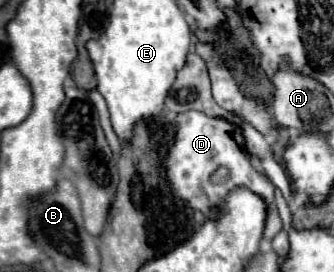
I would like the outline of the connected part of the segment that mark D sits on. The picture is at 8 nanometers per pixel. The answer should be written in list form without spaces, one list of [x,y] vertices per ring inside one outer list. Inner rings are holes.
[[[197,110],[177,116],[177,138],[175,138],[173,150],[169,150],[169,170],[165,170],[165,174],[169,174],[169,184],[173,186],[173,194],[181,194],[181,198],[185,198],[185,200],[189,200],[187,198],[189,186],[193,186],[191,192],[199,194],[197,204],[201,206],[205,216],[213,216],[211,206],[221,204],[221,198],[225,198],[225,194],[229,190],[233,190],[233,186],[249,186],[249,190],[253,190],[255,194],[261,194],[265,198],[265,202],[269,204],[265,240],[271,240],[281,230],[281,220],[279,220],[279,214],[277,214],[275,202],[273,202],[275,186],[265,176],[257,174],[253,170],[253,166],[249,164],[245,150],[243,150],[243,134],[237,124],[231,124],[223,118],[209,118]],[[217,168],[229,170],[229,178],[223,184],[213,184],[209,180]]]

